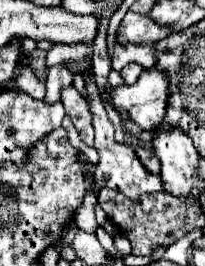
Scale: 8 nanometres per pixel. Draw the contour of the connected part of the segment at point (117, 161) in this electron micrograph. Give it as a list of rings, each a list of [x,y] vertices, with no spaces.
[[[90,77],[86,81],[86,89],[88,89],[88,95],[92,97],[92,101],[90,101],[90,113],[92,113],[94,129],[96,129],[96,151],[100,155],[100,161],[98,161],[98,165],[94,169],[94,193],[98,195],[102,187],[108,187],[108,189],[116,189],[116,191],[124,193],[128,199],[132,199],[132,201],[138,203],[142,199],[142,195],[162,191],[162,179],[160,179],[160,175],[152,175],[150,171],[146,171],[142,167],[142,163],[138,161],[138,157],[136,157],[136,153],[134,153],[132,147],[116,143],[116,139],[114,139],[114,125],[108,119],[108,113],[104,109],[104,103],[102,103],[100,91],[98,91],[98,87],[94,83],[94,77]]]

